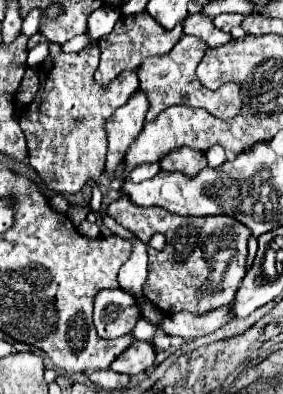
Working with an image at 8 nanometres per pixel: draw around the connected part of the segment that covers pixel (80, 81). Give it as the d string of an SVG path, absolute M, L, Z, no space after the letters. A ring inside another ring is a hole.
M50 43L48 49L48 57L38 65L40 89L34 101L20 113L20 127L28 143L28 161L44 185L60 195L72 195L82 191L88 179L98 181L104 173L104 121L140 89L140 81L136 71L124 71L110 87L98 87L98 83L94 83L94 71L100 61L98 45L90 45L78 53L64 53L60 43Z

